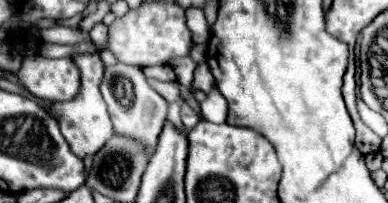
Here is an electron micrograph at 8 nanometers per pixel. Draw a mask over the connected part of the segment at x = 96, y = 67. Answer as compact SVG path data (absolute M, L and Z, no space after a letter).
M74 53L72 55L72 61L76 63L76 67L80 69L80 91L74 99L70 101L58 101L58 103L52 103L52 113L56 115L56 121L60 125L60 131L62 135L66 137L66 141L70 143L72 151L78 155L78 157L84 157L84 155L94 155L110 137L112 137L112 123L110 123L110 115L104 107L104 99L98 91L98 85L100 85L100 79L104 75L104 63L100 59L100 53Z

